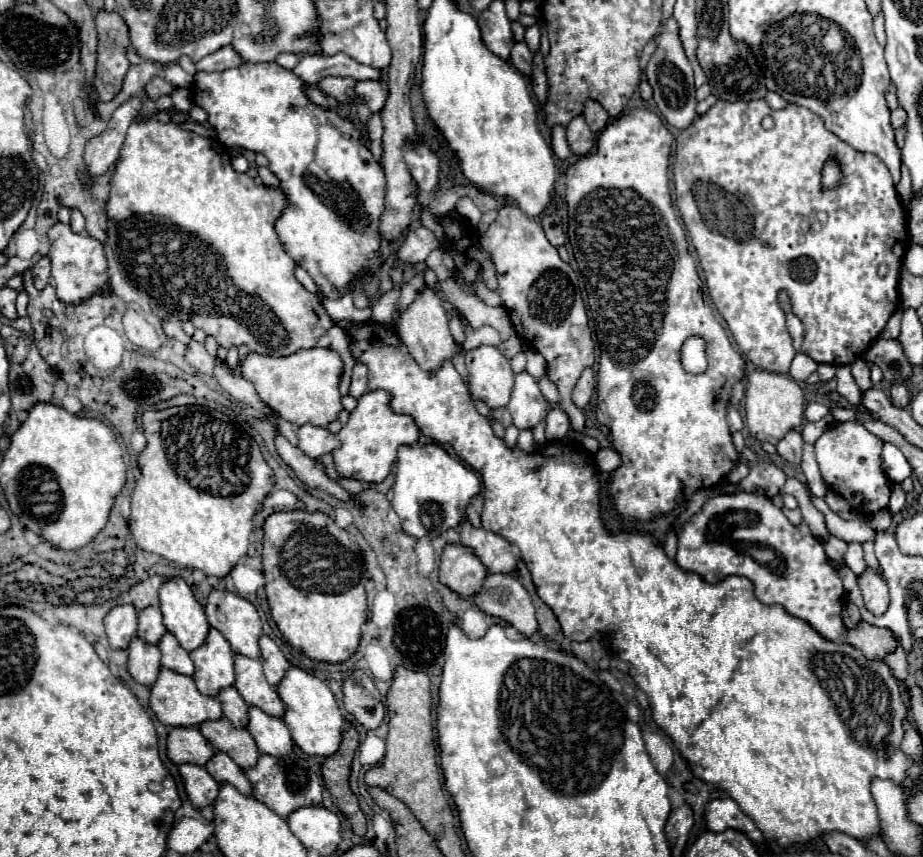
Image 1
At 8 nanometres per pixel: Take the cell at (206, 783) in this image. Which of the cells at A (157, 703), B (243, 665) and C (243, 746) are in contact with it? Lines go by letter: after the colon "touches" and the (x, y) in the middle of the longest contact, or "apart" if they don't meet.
A: apart
B: apart
C: apart

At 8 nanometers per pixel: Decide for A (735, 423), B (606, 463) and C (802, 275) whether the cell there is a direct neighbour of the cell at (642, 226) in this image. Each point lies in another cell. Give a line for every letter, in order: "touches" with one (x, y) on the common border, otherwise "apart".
A: touches (726, 420)
B: touches (619, 459)
C: touches (672, 196)

